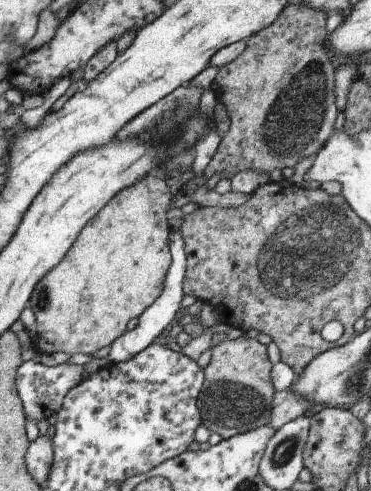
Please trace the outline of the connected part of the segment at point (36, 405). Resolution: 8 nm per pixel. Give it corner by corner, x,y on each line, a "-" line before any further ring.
34,360
22,362
22,365
17,369
16,385
26,419
38,421
46,418
52,421
63,406
66,394
84,379
85,367
83,364
64,362
57,366
48,367
40,362
34,362

